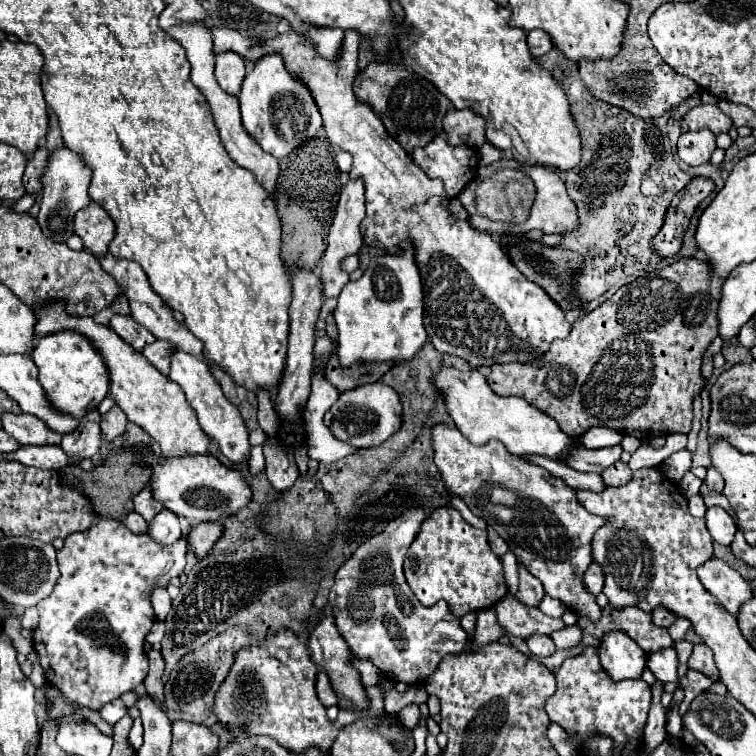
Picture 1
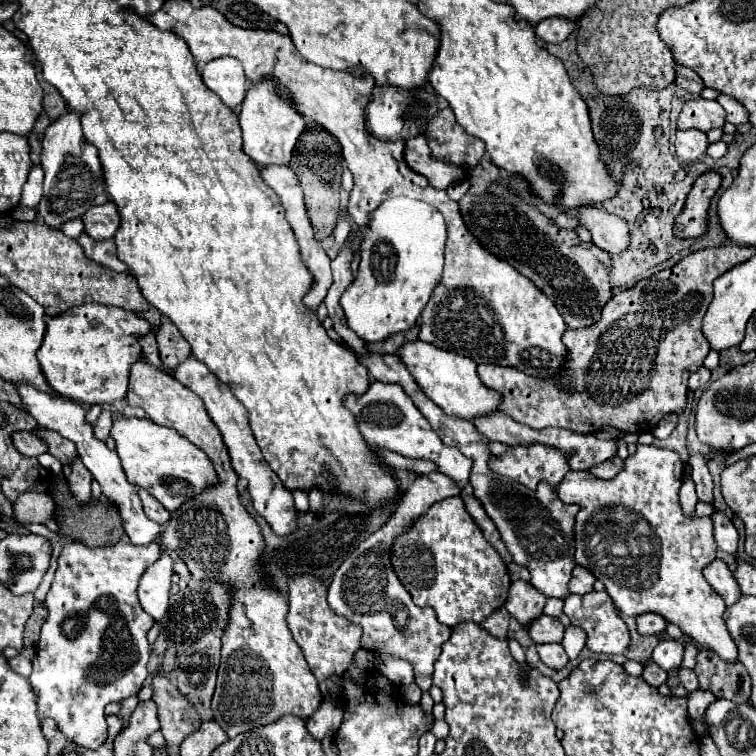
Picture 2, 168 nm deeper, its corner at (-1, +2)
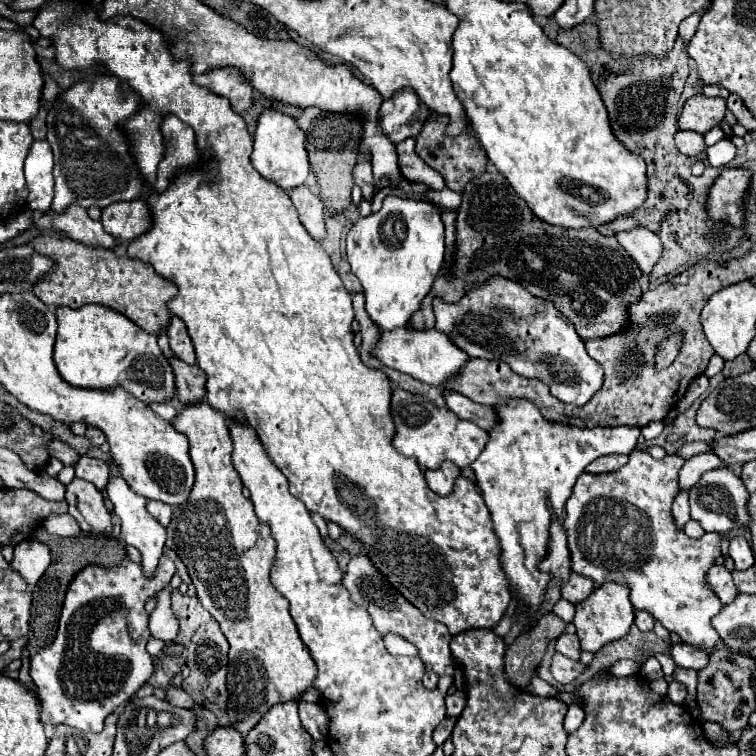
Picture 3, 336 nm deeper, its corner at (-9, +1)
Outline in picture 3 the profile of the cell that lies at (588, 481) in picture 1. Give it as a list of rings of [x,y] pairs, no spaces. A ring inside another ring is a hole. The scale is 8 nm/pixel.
[[[394,388],[390,408],[396,424],[394,448],[404,456],[416,458],[422,468],[438,468],[444,460],[452,460],[458,468],[464,468],[470,466],[472,460],[476,460],[478,454],[484,450],[488,438],[486,430],[478,428],[470,420],[458,418],[448,408],[434,406],[426,396],[410,394],[402,388]]]

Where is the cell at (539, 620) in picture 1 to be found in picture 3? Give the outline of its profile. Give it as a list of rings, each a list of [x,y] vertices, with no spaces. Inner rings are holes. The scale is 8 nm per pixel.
[[[562,634],[558,640],[556,640],[556,650],[572,660],[580,660],[580,654],[582,654],[582,648],[580,648],[580,640],[576,634]]]

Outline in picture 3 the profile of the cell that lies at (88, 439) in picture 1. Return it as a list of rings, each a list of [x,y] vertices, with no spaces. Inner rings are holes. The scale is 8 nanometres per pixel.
[[[74,478],[66,486],[68,514],[76,518],[82,534],[112,536],[112,518],[104,506],[102,494],[92,482]]]

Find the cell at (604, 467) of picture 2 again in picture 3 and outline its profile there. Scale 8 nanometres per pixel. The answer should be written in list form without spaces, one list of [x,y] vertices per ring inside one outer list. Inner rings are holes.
[[[612,454],[612,456],[600,456],[592,464],[586,466],[586,472],[594,474],[604,474],[604,472],[614,472],[616,468],[622,468],[622,464],[628,462],[628,456],[624,454]]]

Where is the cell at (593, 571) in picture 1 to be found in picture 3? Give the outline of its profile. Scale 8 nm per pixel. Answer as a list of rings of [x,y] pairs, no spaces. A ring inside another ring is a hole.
[[[570,574],[568,582],[564,582],[560,588],[562,598],[572,604],[586,600],[592,590],[594,590],[594,582],[576,574]]]

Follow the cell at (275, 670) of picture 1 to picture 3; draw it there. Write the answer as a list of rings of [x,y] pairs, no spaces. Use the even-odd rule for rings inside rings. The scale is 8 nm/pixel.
[[[196,404],[196,408],[180,408],[174,428],[188,436],[190,442],[190,458],[196,470],[196,480],[190,490],[190,496],[184,504],[174,508],[172,522],[168,524],[168,540],[166,546],[172,548],[180,560],[186,564],[192,584],[196,586],[196,596],[202,606],[212,614],[212,618],[220,624],[224,636],[230,642],[230,664],[228,664],[228,704],[226,712],[230,724],[246,736],[260,718],[268,712],[268,708],[276,702],[296,700],[306,688],[312,686],[316,678],[316,666],[308,656],[304,644],[300,644],[300,636],[296,636],[296,626],[292,624],[292,616],[288,612],[288,600],[280,596],[270,580],[268,568],[272,566],[272,556],[276,554],[276,542],[272,540],[270,528],[262,522],[252,508],[252,502],[244,496],[242,480],[232,466],[232,438],[228,424],[220,412],[212,412],[212,408],[204,404]]]

